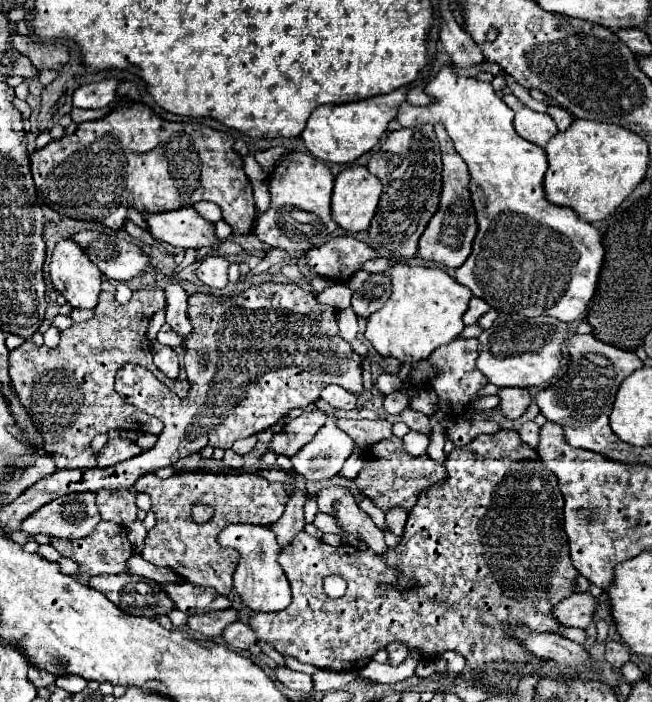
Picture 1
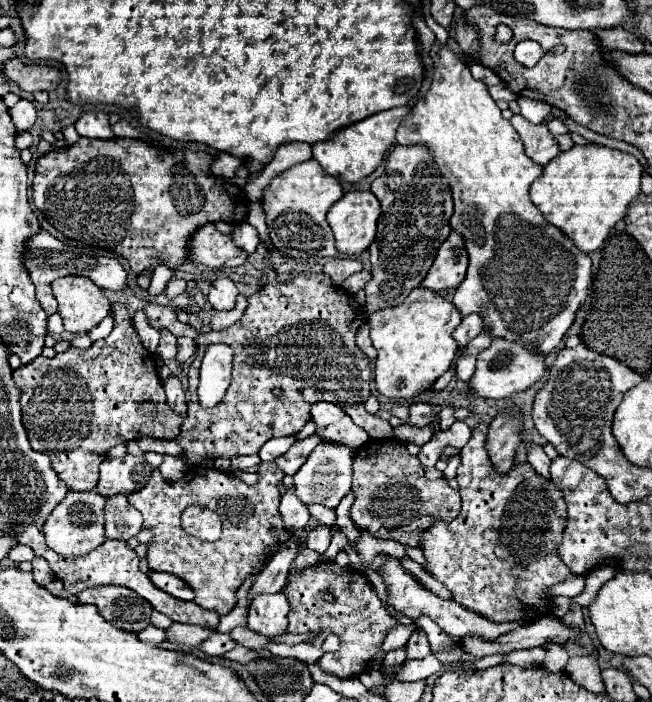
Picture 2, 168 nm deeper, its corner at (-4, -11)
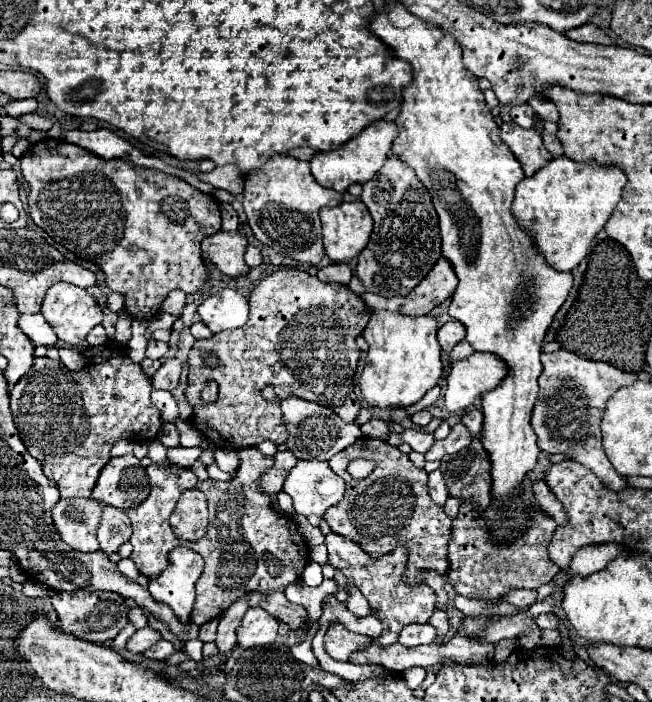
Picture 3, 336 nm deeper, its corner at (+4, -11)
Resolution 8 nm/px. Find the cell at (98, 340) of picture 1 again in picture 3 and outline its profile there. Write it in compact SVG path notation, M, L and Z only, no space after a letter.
M116 350L114 356L106 362L86 366L82 372L70 372L62 362L50 358L34 358L30 372L26 372L26 376L22 376L22 380L10 390L10 410L24 446L42 464L44 474L58 484L60 496L88 498L102 470L102 464L110 460L110 448L118 438L132 442L156 438L162 420L158 408L150 402L150 392L150 378L122 350Z

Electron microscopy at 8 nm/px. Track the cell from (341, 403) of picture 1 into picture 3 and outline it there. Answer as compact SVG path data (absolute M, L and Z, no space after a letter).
M292 396L282 400L280 408L282 408L282 418L288 430L286 446L290 452L294 452L298 460L330 460L334 454L342 452L344 448L348 448L362 436L356 424L348 424L340 420L340 416L334 410L320 406L316 402L308 402L308 400Z

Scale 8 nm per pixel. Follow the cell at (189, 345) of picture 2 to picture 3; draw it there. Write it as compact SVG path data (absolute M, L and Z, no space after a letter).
M176 358L166 360L158 368L158 372L152 376L152 388L154 390L168 390L168 392L174 390L178 384L178 378L180 378L180 370L182 370L182 366Z

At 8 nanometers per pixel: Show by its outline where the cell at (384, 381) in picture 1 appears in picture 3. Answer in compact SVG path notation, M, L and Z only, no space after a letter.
M404 430L402 434L394 434L394 432L392 432L390 438L388 438L388 442L394 444L394 446L398 446L400 442L406 442L406 444L412 446L412 450L426 454L428 448L434 444L434 436L432 436L432 434L418 432L418 430Z

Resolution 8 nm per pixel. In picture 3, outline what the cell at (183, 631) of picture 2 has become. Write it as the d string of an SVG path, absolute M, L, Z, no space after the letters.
M140 628L140 630L136 630L132 636L130 636L130 640L126 642L126 648L130 650L130 652L136 652L136 654L140 654L140 652L144 652L144 650L148 650L154 642L158 642L162 636L156 632L156 630L152 630L152 628Z

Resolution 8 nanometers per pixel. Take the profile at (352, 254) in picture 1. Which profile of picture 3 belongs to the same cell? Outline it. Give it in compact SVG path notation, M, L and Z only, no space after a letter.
M330 264L318 270L318 278L322 282L338 282L338 284L348 284L352 278L352 270L348 264Z

